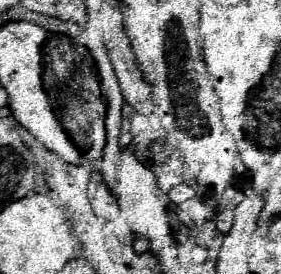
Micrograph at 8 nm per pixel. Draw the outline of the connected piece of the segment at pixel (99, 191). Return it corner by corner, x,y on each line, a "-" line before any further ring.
91,173
91,177
89,177
89,199
91,199
95,215
107,217
107,215
119,215
121,213
119,205
115,201
115,195
103,183
99,173

